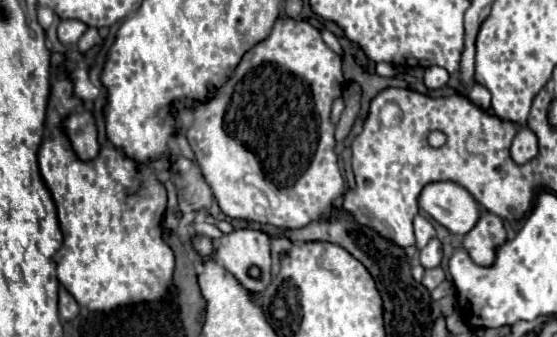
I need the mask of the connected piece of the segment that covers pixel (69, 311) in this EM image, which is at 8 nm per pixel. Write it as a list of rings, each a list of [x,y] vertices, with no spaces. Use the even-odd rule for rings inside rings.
[[[63,285],[59,287],[59,315],[67,321],[75,319],[79,313],[79,305],[77,301],[71,297],[71,293],[67,293],[67,289],[63,289]]]

